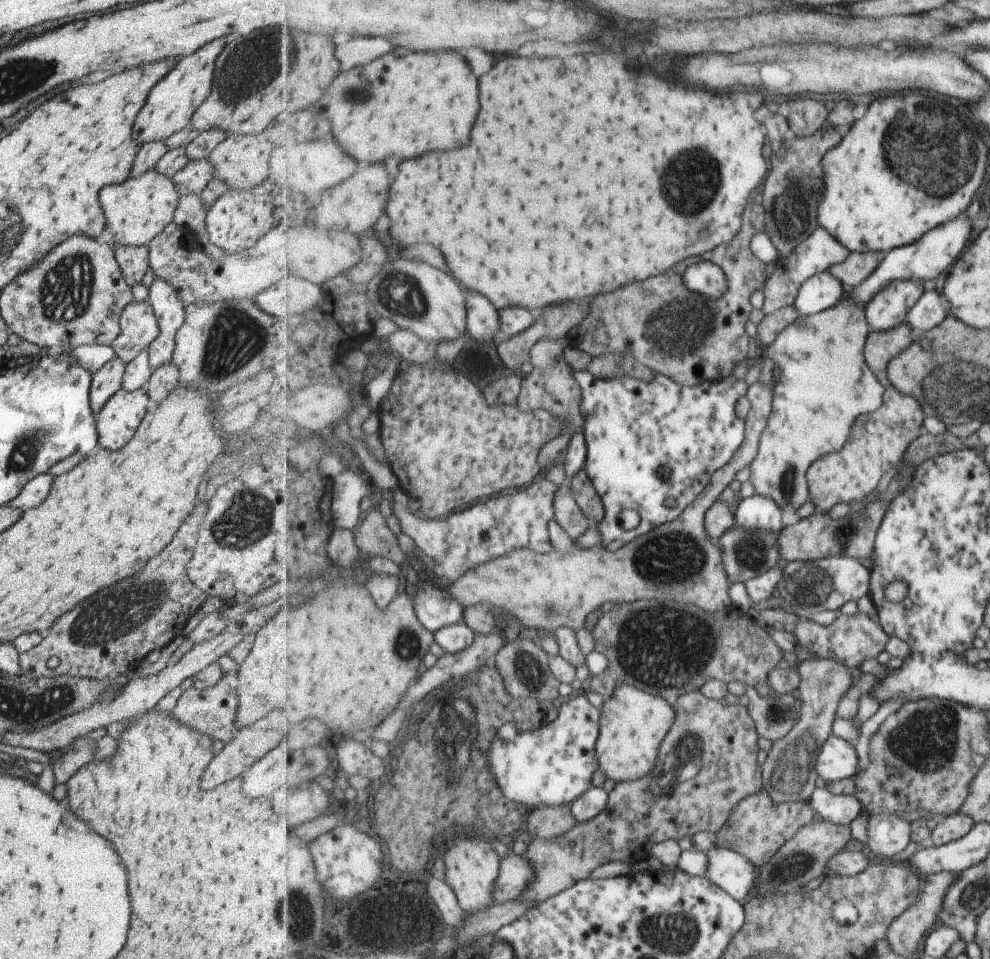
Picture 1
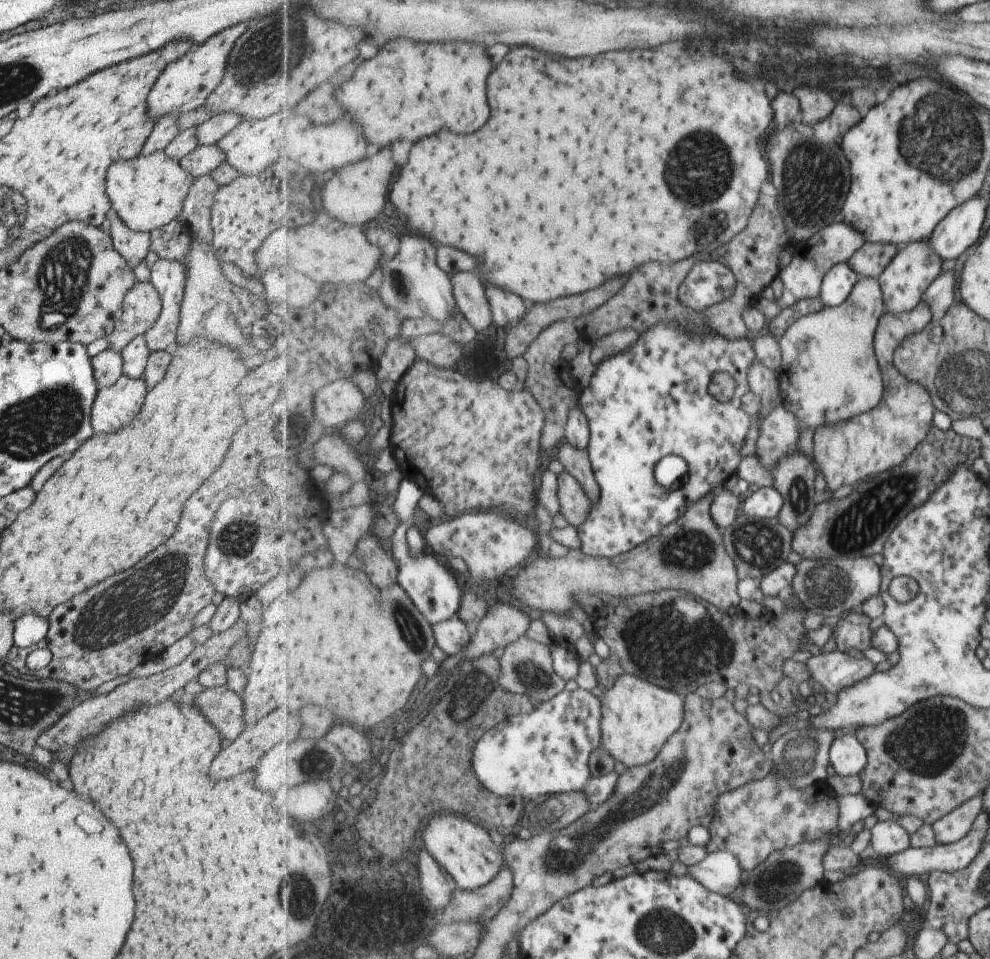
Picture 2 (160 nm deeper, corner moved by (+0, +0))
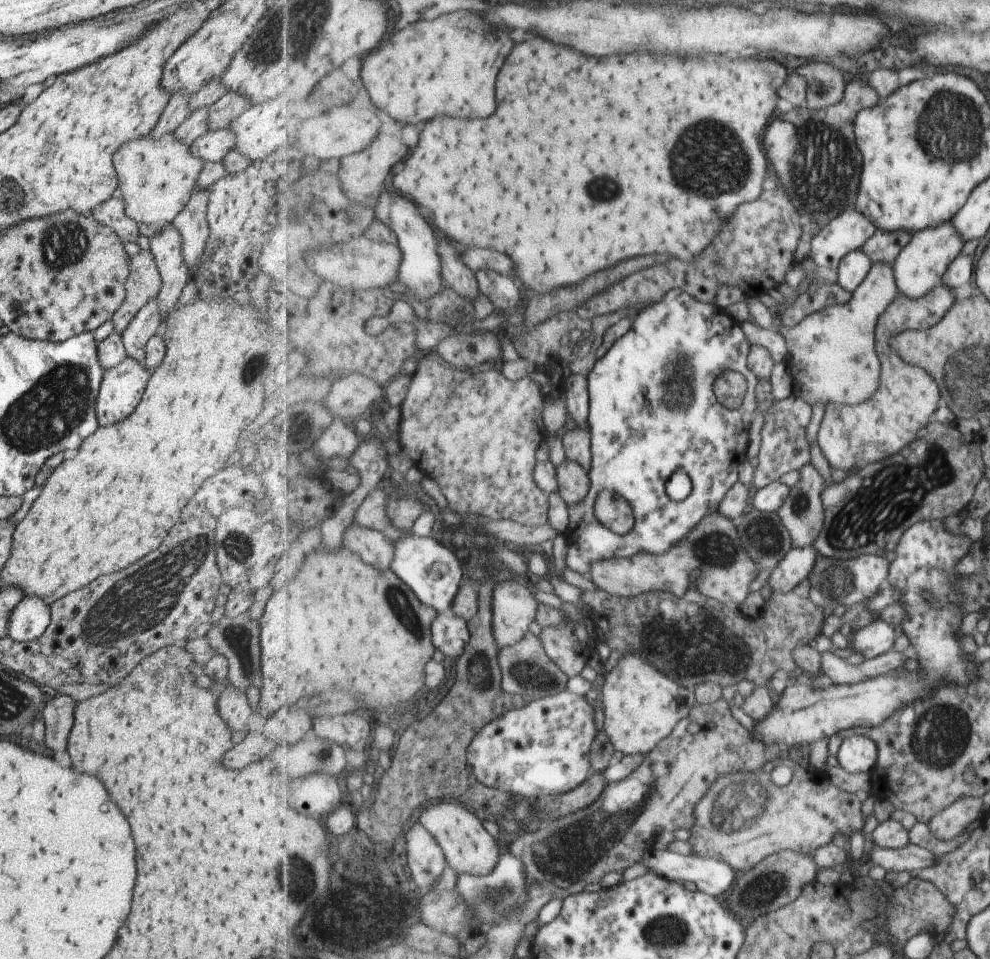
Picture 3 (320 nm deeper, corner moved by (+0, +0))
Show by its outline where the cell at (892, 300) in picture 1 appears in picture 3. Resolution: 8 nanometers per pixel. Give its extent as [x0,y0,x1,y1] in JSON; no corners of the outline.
[894,221,964,300]

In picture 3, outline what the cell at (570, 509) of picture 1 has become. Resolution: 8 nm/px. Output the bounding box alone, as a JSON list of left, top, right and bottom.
[557,458,592,507]

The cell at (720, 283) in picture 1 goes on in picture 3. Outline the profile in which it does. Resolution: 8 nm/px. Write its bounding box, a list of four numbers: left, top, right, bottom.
[565,287,760,578]

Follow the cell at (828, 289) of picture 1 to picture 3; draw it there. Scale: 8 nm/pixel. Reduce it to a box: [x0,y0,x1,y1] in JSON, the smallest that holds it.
[836,249,871,295]

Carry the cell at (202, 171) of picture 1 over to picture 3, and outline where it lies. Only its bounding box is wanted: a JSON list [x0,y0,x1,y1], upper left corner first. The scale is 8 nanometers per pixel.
[188,128,235,162]

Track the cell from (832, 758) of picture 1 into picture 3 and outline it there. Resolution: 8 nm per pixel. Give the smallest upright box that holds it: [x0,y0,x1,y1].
[836,736,879,774]

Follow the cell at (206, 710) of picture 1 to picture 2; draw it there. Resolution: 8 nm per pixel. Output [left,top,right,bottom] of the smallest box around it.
[187,685,243,740]

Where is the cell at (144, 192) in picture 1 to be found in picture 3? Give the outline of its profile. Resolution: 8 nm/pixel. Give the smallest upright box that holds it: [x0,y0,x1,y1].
[111,133,204,228]

